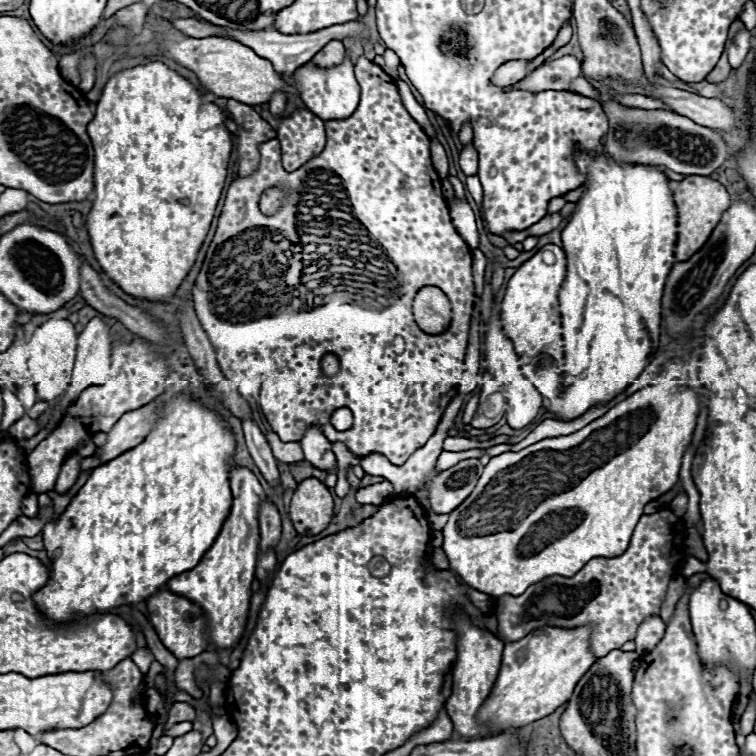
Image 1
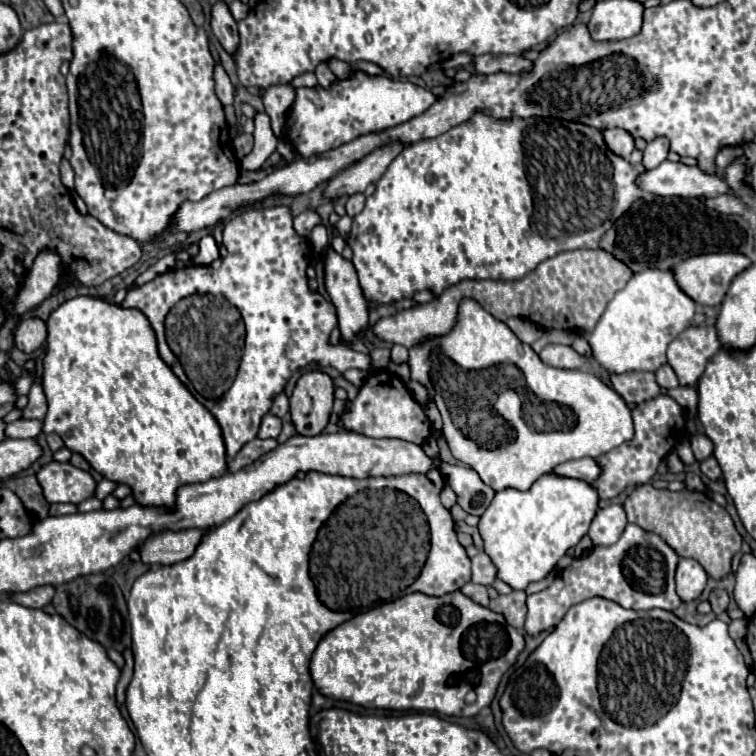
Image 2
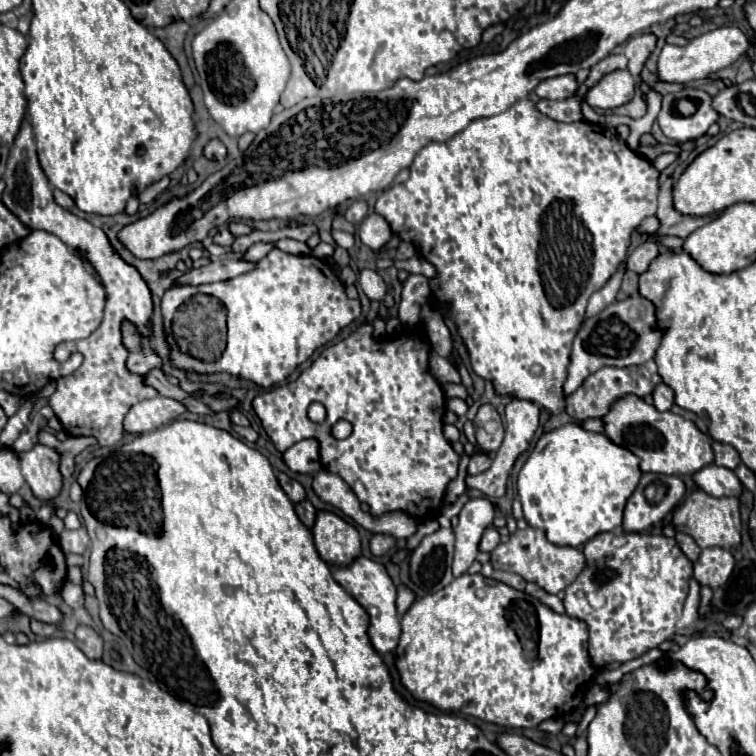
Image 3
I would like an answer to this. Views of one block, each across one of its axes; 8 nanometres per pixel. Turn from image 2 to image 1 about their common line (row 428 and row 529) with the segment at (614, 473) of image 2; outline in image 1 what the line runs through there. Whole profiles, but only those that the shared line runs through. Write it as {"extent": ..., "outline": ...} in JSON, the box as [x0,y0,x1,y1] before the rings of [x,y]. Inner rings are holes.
{"extent":[496,510,680,658],"outline":[[[662,510],[656,514],[642,514],[636,530],[632,534],[630,546],[624,554],[614,558],[596,558],[590,560],[580,572],[572,578],[566,576],[548,576],[548,580],[540,580],[540,584],[532,584],[522,596],[502,596],[496,598],[496,622],[498,622],[498,638],[506,642],[522,640],[532,630],[552,626],[552,628],[580,628],[590,626],[590,652],[594,658],[606,656],[608,652],[620,648],[624,642],[634,640],[638,626],[650,614],[660,612],[660,604],[666,596],[666,586],[676,574],[676,566],[680,560],[674,560],[674,540],[676,540],[676,516],[670,510]]]}

